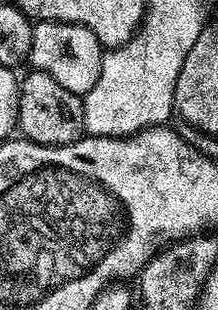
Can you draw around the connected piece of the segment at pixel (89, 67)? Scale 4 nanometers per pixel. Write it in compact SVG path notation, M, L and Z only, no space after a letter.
M59 21L33 23L28 57L32 70L42 71L55 77L55 81L59 81L63 89L71 89L71 93L84 97L91 89L91 85L99 81L102 54L101 43L86 27Z

